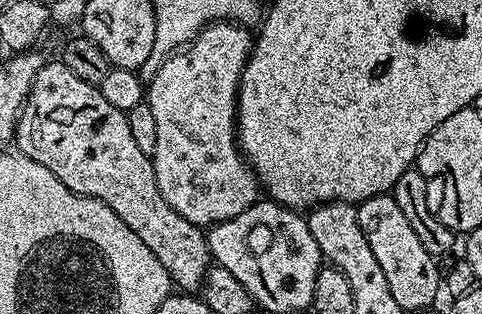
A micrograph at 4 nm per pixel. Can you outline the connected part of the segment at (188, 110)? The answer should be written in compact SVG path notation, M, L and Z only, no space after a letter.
M236 21L211 23L208 27L201 29L187 47L177 51L174 55L169 55L168 60L158 69L158 73L154 73L154 77L147 80L146 83L146 101L154 113L155 123L158 124L158 145L154 145L154 153L150 157L154 165L154 177L158 181L158 189L162 193L162 197L166 197L166 205L170 205L170 209L174 209L174 213L186 217L186 221L205 229L211 229L217 223L238 217L238 213L253 207L262 195L262 188L257 180L256 172L249 167L248 160L240 153L236 129L236 96L240 93L240 74L243 73L244 67L248 63L254 42L253 32L250 33L247 30L251 31L247 26Z

